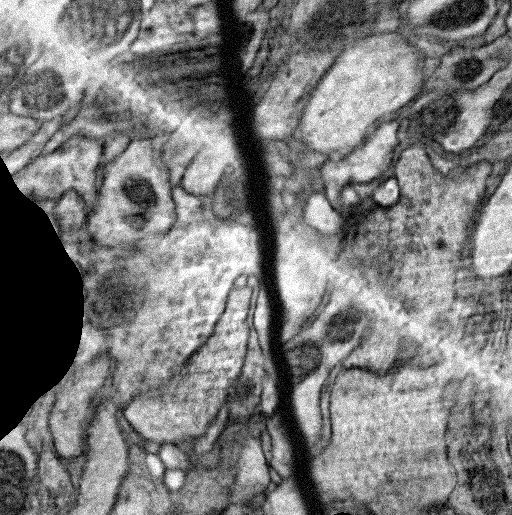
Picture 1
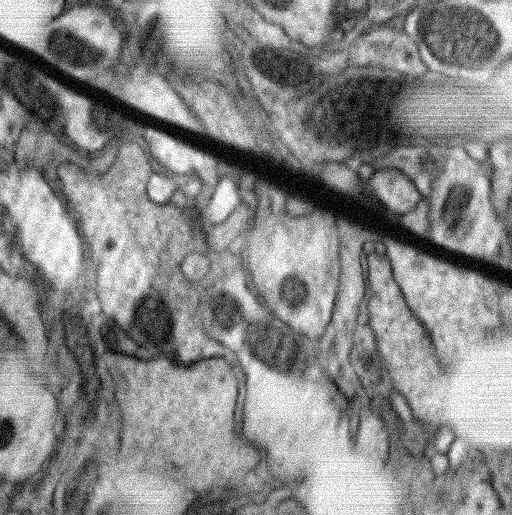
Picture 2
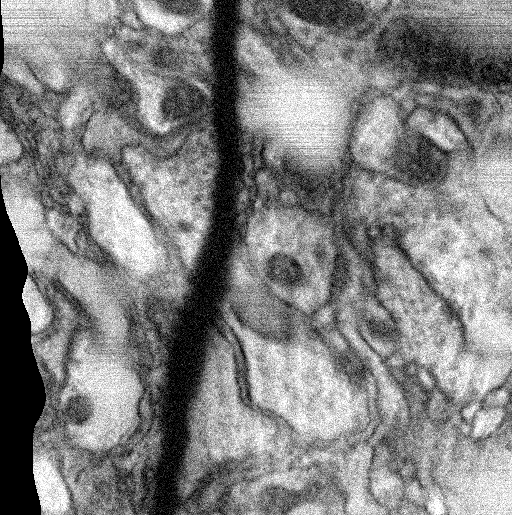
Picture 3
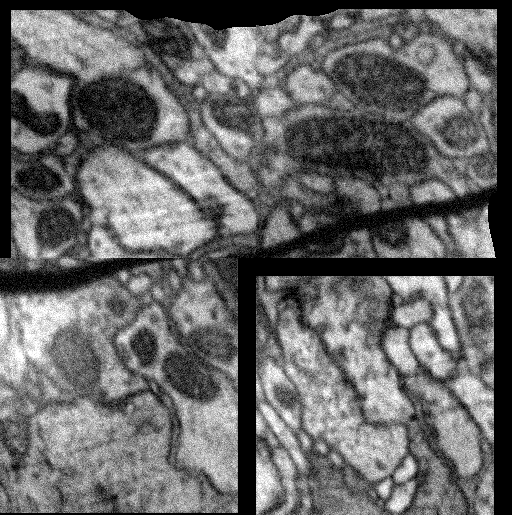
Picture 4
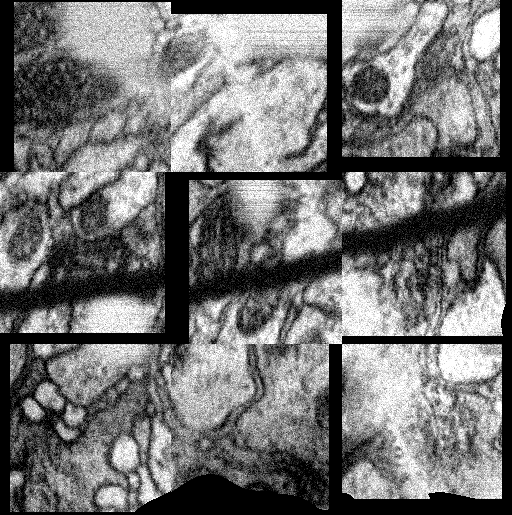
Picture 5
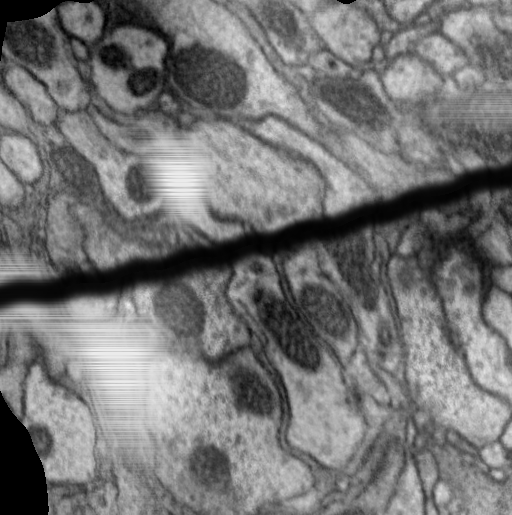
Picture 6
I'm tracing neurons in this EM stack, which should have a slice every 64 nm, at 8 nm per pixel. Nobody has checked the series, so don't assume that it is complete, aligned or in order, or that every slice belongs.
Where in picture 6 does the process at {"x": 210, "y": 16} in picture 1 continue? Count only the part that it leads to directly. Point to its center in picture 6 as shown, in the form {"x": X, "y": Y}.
{"x": 443, "y": 53}

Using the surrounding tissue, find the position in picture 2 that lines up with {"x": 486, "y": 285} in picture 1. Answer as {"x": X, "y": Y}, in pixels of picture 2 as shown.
{"x": 67, "y": 287}

